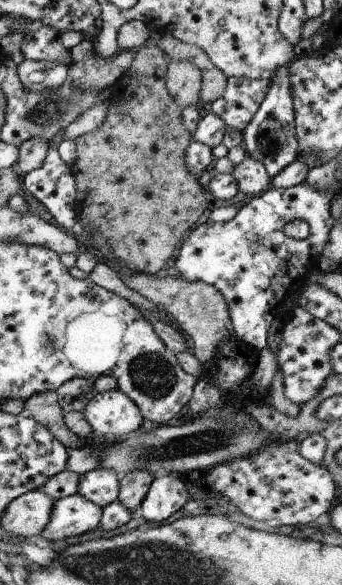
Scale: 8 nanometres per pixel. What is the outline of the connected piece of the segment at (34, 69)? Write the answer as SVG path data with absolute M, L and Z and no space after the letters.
M25 59L18 65L19 82L27 92L33 90L60 90L61 84L68 78L70 65L67 60L53 60L53 62L35 62Z

